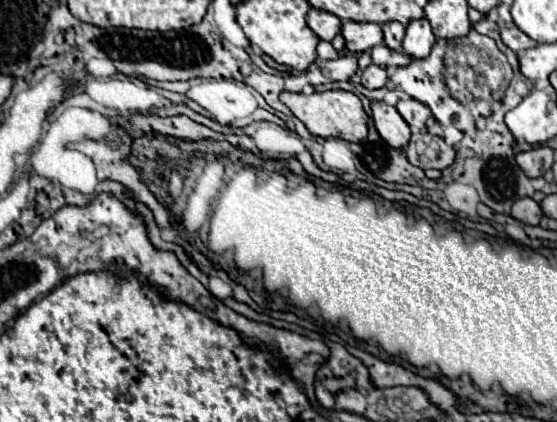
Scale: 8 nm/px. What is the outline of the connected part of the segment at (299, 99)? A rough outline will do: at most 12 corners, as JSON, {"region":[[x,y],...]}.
{"region":[[345,90],[281,102],[313,136],[367,138],[361,100]]}

